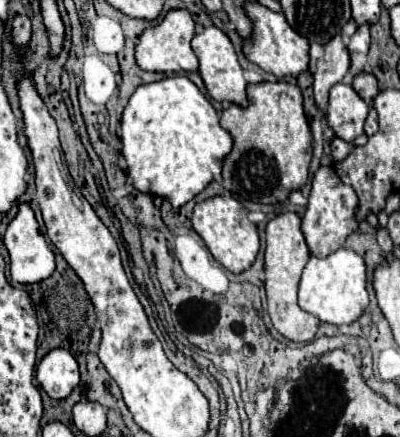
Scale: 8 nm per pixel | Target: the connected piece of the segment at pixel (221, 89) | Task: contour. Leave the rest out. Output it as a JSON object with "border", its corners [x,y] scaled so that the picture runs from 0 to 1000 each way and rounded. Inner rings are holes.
{"border":[[[515,59],[505,64],[495,78],[485,78],[480,87],[480,114],[490,119],[495,137],[500,137],[500,174],[510,183],[515,211],[525,224],[535,224],[540,233],[580,233],[595,243],[615,243],[615,178],[605,169],[605,156],[595,146],[595,128],[585,119],[585,105],[575,96],[575,87],[540,59]]]}

